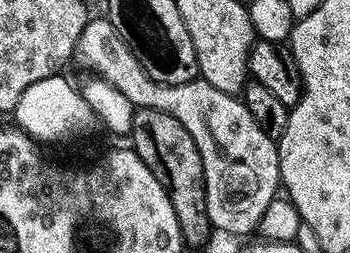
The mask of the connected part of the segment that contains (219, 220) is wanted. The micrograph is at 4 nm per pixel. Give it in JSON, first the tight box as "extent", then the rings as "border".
{"extent":[74,16,281,233],"border":[[[93,16],[84,25],[82,35],[76,44],[74,54],[75,60],[80,60],[82,64],[89,65],[91,72],[97,77],[102,77],[106,83],[118,87],[126,99],[136,109],[157,109],[166,111],[190,131],[194,138],[194,143],[198,143],[198,155],[202,155],[202,171],[206,175],[206,211],[212,224],[213,230],[224,233],[248,233],[259,226],[262,214],[266,207],[281,192],[280,184],[280,150],[277,142],[254,123],[254,115],[245,107],[243,100],[239,96],[218,91],[218,87],[210,87],[203,79],[197,79],[190,83],[178,83],[177,85],[163,85],[154,83],[146,71],[138,63],[138,59],[132,57],[129,51],[122,43],[122,39],[114,31],[112,24],[108,22],[107,16]]]}

